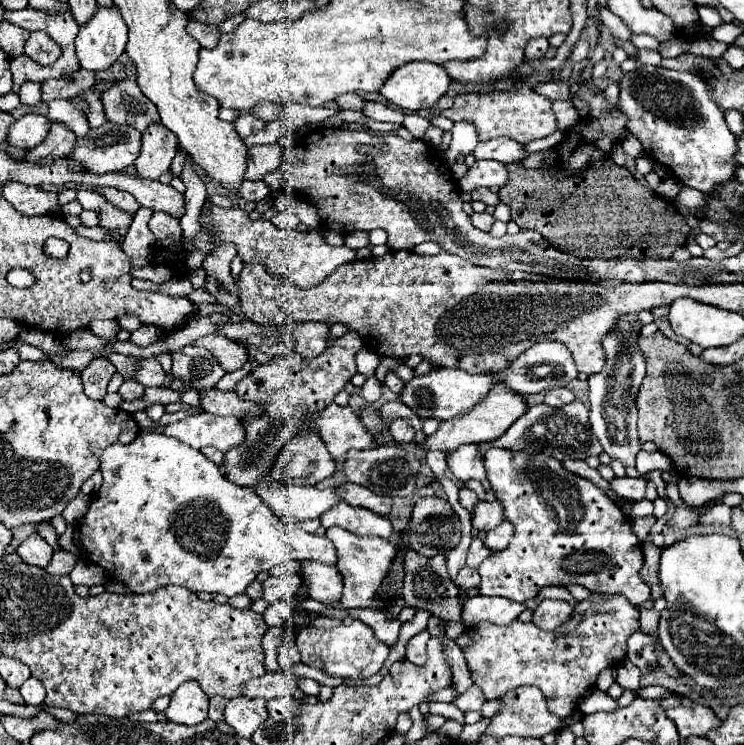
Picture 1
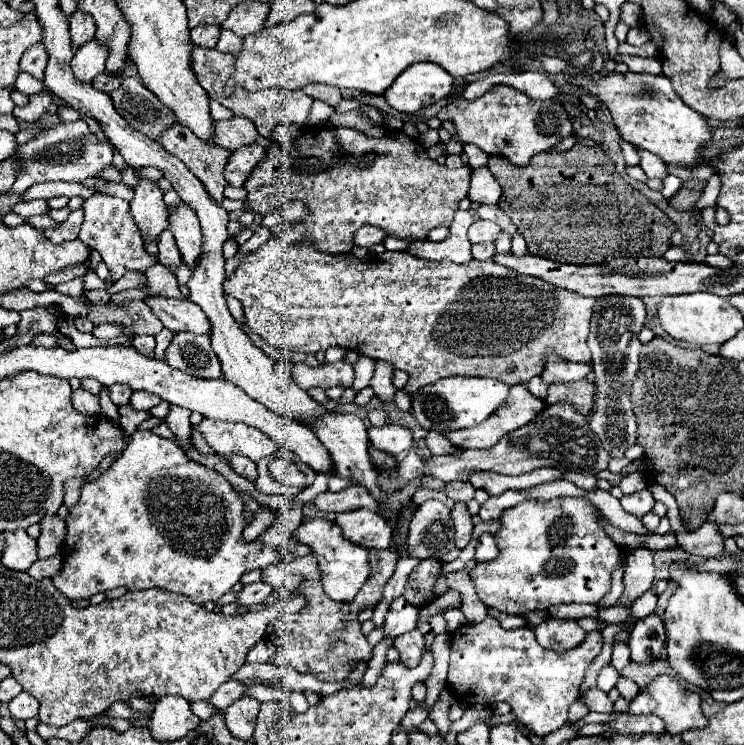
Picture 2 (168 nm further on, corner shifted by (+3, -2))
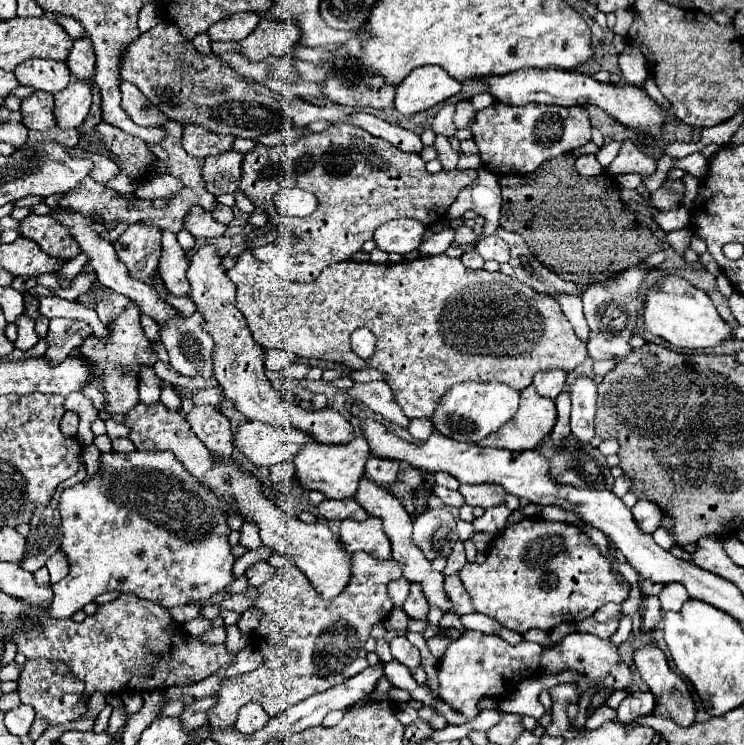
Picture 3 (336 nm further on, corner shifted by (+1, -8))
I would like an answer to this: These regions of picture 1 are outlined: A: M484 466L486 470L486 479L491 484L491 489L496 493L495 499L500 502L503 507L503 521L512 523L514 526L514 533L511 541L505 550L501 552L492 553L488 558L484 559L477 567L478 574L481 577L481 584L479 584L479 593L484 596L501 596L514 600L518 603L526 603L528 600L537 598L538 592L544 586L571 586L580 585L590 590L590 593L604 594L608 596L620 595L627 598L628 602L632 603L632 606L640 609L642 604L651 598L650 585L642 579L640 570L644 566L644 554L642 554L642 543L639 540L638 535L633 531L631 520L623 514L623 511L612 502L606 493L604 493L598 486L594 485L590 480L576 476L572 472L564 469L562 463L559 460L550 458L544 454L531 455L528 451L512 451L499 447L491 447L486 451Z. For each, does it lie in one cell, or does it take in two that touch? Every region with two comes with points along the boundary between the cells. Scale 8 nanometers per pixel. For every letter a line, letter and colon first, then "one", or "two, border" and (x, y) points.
A: one

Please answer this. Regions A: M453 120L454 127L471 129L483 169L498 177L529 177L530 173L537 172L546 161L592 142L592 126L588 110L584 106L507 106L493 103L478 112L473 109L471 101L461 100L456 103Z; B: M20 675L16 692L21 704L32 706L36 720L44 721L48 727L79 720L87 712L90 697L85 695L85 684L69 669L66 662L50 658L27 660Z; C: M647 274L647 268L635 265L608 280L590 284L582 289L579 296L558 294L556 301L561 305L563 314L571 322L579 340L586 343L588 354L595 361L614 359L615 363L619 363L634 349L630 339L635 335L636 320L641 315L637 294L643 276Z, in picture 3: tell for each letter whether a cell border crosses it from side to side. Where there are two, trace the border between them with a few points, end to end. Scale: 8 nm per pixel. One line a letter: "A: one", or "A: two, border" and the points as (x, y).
A: one
B: one
C: two, border (580, 294), (582, 313), (589, 329), (587, 343)

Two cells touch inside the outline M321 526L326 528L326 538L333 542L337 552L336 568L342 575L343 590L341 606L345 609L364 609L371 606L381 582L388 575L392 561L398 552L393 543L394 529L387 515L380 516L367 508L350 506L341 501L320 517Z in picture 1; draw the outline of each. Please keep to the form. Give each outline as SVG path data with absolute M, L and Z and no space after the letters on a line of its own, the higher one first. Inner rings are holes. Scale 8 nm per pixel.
M344 501L337 502L327 510L320 517L320 522L326 529L337 526L360 537L380 537L391 541L394 535L392 522L387 515L380 516L367 508L350 506Z
M337 526L328 528L325 535L333 542L337 552L336 568L342 575L343 581L341 606L345 609L364 609L366 606L371 606L372 598L376 598L374 592L378 594L380 584L388 575L398 552L397 544L380 537L360 537Z

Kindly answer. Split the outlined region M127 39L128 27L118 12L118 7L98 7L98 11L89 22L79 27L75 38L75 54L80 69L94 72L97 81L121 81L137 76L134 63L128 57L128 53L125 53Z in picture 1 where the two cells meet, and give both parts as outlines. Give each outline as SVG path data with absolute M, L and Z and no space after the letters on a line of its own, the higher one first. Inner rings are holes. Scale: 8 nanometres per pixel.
M98 7L96 14L79 27L75 38L75 54L80 69L89 72L107 70L125 53L128 27L118 7Z
M122 53L107 70L95 72L97 81L121 81L132 79L135 76L137 76L137 70L130 57L128 57L128 53Z

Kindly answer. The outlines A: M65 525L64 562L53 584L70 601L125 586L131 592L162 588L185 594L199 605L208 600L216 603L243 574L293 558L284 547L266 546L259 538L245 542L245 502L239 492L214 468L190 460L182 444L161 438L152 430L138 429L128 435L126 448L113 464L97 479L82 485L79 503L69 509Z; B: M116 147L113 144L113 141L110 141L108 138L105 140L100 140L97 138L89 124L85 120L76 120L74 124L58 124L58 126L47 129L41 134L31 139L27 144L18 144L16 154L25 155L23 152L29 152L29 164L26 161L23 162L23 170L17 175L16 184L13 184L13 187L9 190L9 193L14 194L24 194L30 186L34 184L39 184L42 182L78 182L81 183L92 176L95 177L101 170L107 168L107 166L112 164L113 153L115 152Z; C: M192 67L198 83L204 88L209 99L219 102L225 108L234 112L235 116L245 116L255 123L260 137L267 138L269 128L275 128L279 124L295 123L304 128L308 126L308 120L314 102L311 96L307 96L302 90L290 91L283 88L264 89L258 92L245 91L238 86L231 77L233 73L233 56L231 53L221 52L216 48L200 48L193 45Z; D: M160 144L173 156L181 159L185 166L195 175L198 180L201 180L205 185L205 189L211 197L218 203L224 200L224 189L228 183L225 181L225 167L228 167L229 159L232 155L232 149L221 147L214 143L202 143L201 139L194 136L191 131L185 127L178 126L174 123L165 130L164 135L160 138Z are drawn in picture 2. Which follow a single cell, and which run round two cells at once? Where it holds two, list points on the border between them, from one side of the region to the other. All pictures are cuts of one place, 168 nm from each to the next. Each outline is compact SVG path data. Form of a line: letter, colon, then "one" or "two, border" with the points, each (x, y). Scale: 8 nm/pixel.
A: one
B: one
C: one
D: one

